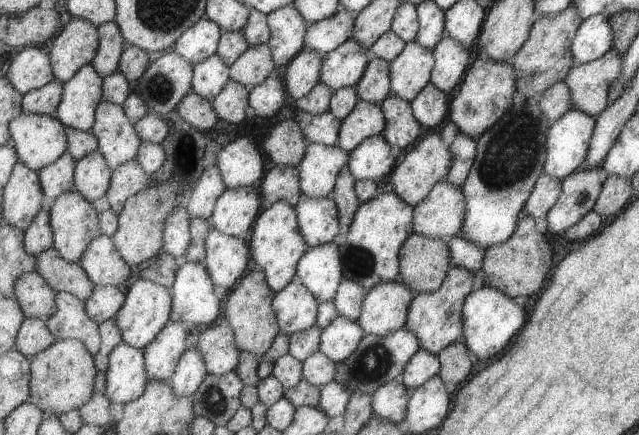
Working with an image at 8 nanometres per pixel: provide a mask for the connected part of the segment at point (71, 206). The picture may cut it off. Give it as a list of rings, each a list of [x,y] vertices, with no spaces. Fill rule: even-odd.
[[[78,191],[69,192],[59,196],[48,203],[51,227],[54,231],[54,248],[60,252],[68,262],[78,263],[84,256],[85,250],[91,242],[102,236],[100,228],[100,214],[93,208],[93,204]]]

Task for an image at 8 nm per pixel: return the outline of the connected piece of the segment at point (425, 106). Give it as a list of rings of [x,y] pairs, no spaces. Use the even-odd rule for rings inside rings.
[[[430,83],[411,104],[412,112],[423,127],[437,128],[450,114],[451,96]]]

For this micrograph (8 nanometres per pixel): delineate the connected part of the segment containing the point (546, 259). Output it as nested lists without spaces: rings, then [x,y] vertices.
[[[521,214],[519,225],[508,242],[491,246],[485,250],[482,271],[485,284],[493,289],[503,291],[510,298],[526,296],[535,298],[551,272],[553,264],[553,246],[545,236],[544,224],[537,222],[532,215]]]

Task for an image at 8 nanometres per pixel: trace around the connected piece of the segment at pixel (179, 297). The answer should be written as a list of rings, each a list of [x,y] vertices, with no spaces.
[[[181,262],[176,275],[176,282],[170,289],[172,294],[171,322],[191,326],[208,326],[221,316],[221,300],[215,294],[216,282],[209,274],[208,268],[201,262]]]

